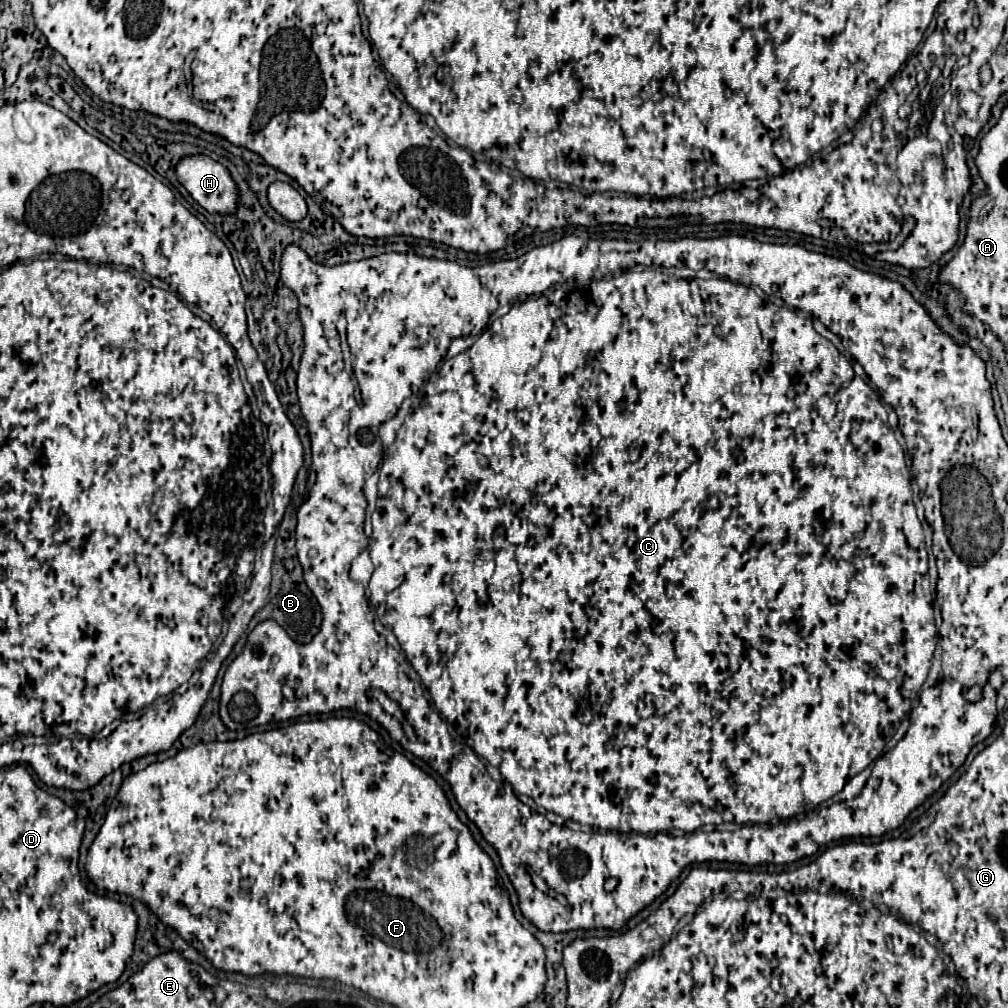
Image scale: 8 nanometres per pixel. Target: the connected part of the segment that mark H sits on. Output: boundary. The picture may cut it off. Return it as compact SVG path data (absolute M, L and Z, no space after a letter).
M197 153L197 155L185 155L177 165L175 165L175 175L179 183L189 191L189 195L209 213L221 213L221 215L233 215L237 211L239 203L239 189L237 183L233 181L231 173L227 171L225 165L219 161L211 159L209 155Z

